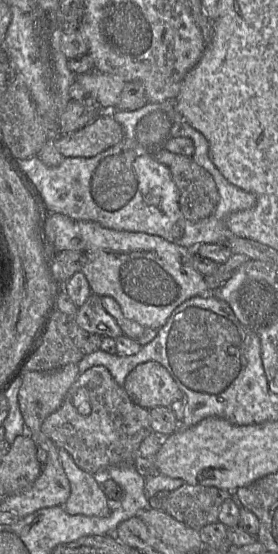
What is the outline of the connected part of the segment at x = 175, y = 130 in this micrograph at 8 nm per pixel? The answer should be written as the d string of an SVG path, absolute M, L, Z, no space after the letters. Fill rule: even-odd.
M174 100L148 103L132 110L115 110L114 119L123 129L123 138L116 145L93 157L66 157L56 167L46 166L38 156L20 160L21 168L27 173L40 191L50 213L61 213L75 221L92 221L118 231L144 232L157 235L169 242L195 249L200 244L226 244L234 234L226 226L226 217L232 213L254 207L256 196L230 183L209 157L209 144L202 133L190 126L176 109ZM175 137L188 137L195 146L194 162L206 169L214 178L219 192L219 203L215 212L202 220L186 219L179 206L179 189L173 180L170 168L153 158L150 151L164 148L165 143Z

